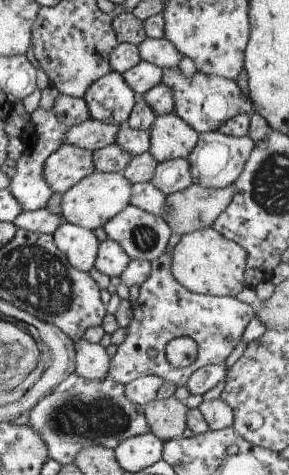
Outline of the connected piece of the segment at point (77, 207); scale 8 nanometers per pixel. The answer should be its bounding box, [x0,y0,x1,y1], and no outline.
[60,170,133,231]

